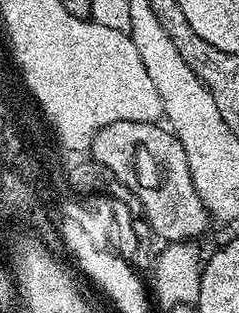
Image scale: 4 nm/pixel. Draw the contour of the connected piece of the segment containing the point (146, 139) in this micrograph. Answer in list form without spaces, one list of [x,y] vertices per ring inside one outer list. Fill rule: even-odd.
[[[117,121],[95,133],[91,154],[94,163],[107,168],[141,202],[144,218],[159,237],[181,243],[193,241],[211,223],[193,184],[183,145],[168,126],[160,122]]]

